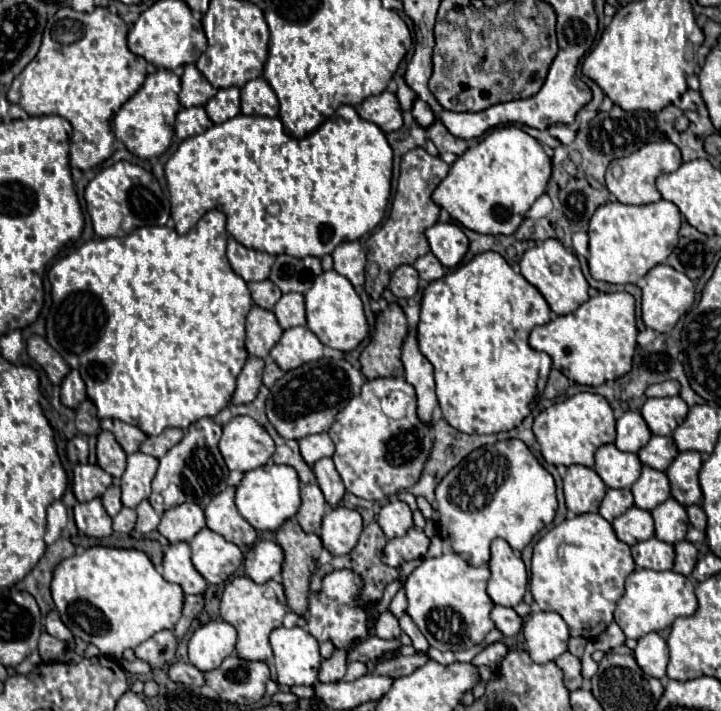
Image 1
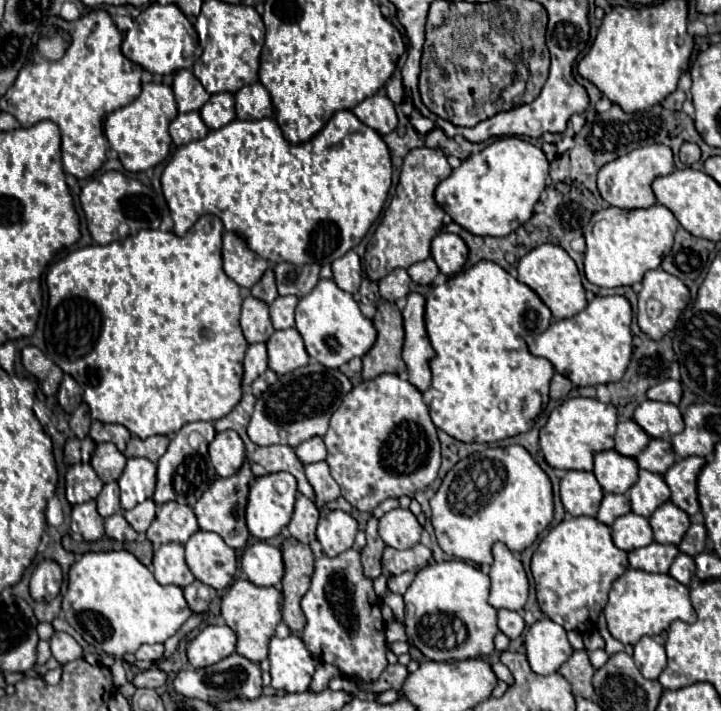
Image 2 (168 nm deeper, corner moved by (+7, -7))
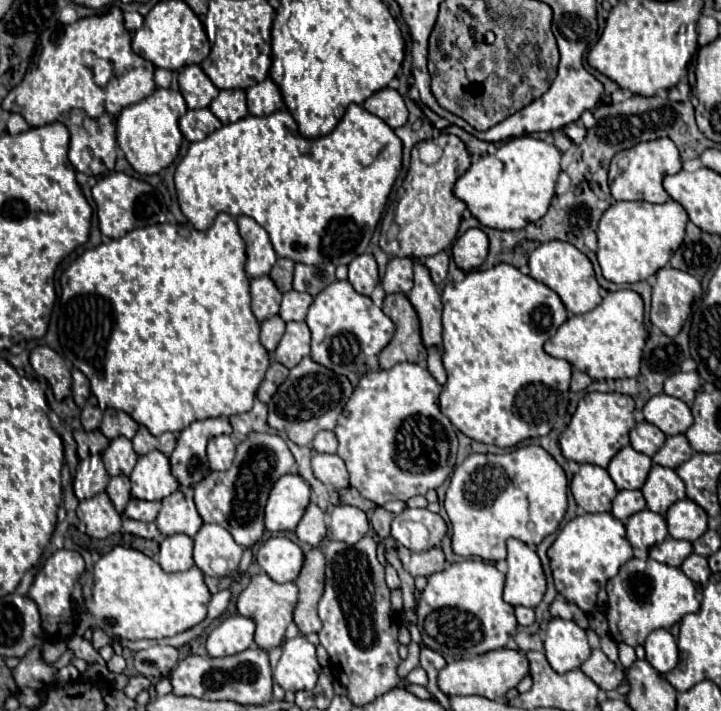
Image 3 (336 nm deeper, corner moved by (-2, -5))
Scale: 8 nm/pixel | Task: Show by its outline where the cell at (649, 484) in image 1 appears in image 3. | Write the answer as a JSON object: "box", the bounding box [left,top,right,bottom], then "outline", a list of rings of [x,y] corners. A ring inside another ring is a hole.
{"box":[642,465,686,515],"outline":[[[662,465],[652,467],[652,471],[650,471],[650,475],[642,487],[642,495],[646,499],[648,509],[658,513],[658,515],[666,515],[668,507],[674,501],[686,497],[684,483],[676,475],[676,471],[662,467]]]}

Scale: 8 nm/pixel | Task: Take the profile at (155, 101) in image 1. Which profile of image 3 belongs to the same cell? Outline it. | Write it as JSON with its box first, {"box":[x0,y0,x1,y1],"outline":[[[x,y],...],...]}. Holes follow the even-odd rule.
{"box":[116,87,188,175],"outline":[[[158,87],[150,97],[128,105],[122,109],[118,121],[116,121],[116,135],[118,145],[124,151],[128,163],[144,175],[154,175],[160,169],[174,163],[178,157],[180,145],[182,145],[182,133],[178,129],[178,119],[188,111],[186,101],[180,91],[162,89]]]}

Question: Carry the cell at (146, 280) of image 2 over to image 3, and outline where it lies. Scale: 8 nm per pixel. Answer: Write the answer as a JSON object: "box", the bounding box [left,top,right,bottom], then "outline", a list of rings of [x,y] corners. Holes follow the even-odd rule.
{"box":[58,213,270,437],"outline":[[[218,213],[214,223],[206,231],[196,231],[190,225],[150,225],[142,229],[132,229],[120,239],[112,239],[108,243],[100,243],[94,249],[84,251],[62,275],[60,275],[60,307],[62,307],[62,317],[58,321],[58,335],[60,335],[60,345],[64,351],[64,357],[72,363],[72,367],[80,369],[90,385],[92,393],[98,399],[98,405],[102,411],[106,409],[118,409],[128,413],[136,423],[144,425],[154,437],[172,431],[180,433],[184,427],[188,427],[196,419],[210,419],[210,417],[232,417],[240,415],[252,409],[258,385],[264,379],[264,373],[268,369],[270,357],[266,349],[260,345],[260,325],[256,317],[250,311],[250,279],[244,273],[244,241],[238,233],[236,219],[230,217],[228,213]]]}

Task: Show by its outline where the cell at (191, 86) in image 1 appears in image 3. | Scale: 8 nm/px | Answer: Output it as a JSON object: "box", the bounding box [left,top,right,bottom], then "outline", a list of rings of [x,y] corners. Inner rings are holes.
{"box":[178,65,218,109],"outline":[[[188,65],[178,75],[180,91],[190,109],[208,107],[218,97],[218,87],[208,79],[200,65]]]}

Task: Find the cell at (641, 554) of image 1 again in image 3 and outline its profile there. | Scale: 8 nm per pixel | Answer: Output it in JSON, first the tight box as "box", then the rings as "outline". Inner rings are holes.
{"box":[650,537,692,567],"outline":[[[668,537],[660,545],[650,549],[650,557],[658,563],[670,565],[670,567],[680,567],[682,561],[692,553],[692,543],[690,541],[678,541]]]}

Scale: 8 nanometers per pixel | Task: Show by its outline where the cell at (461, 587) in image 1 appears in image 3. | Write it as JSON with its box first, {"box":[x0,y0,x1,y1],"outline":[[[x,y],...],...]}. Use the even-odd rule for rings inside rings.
{"box":[418,559,516,659],"outline":[[[466,559],[460,563],[446,563],[446,567],[428,577],[428,585],[418,601],[418,629],[422,635],[422,643],[432,651],[440,653],[444,659],[468,659],[494,649],[506,647],[516,635],[516,617],[514,607],[502,599],[504,575],[486,561]]]}

